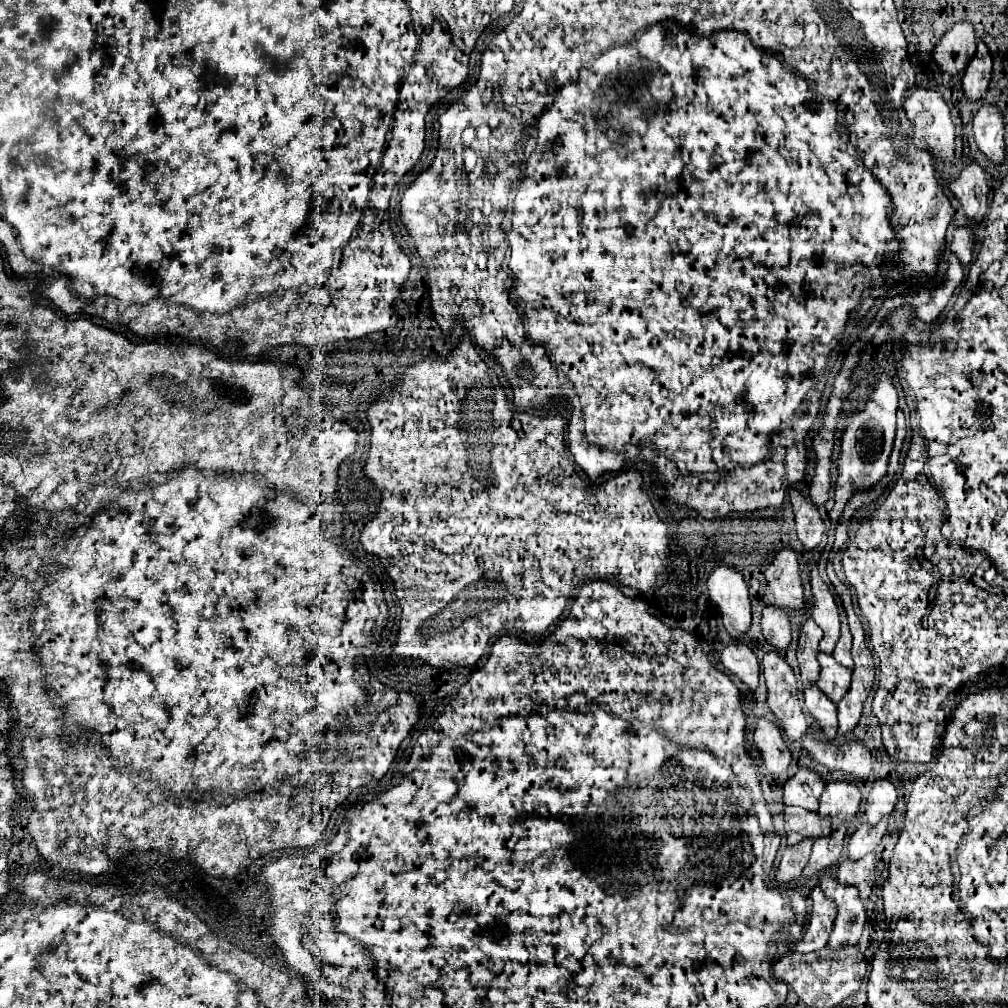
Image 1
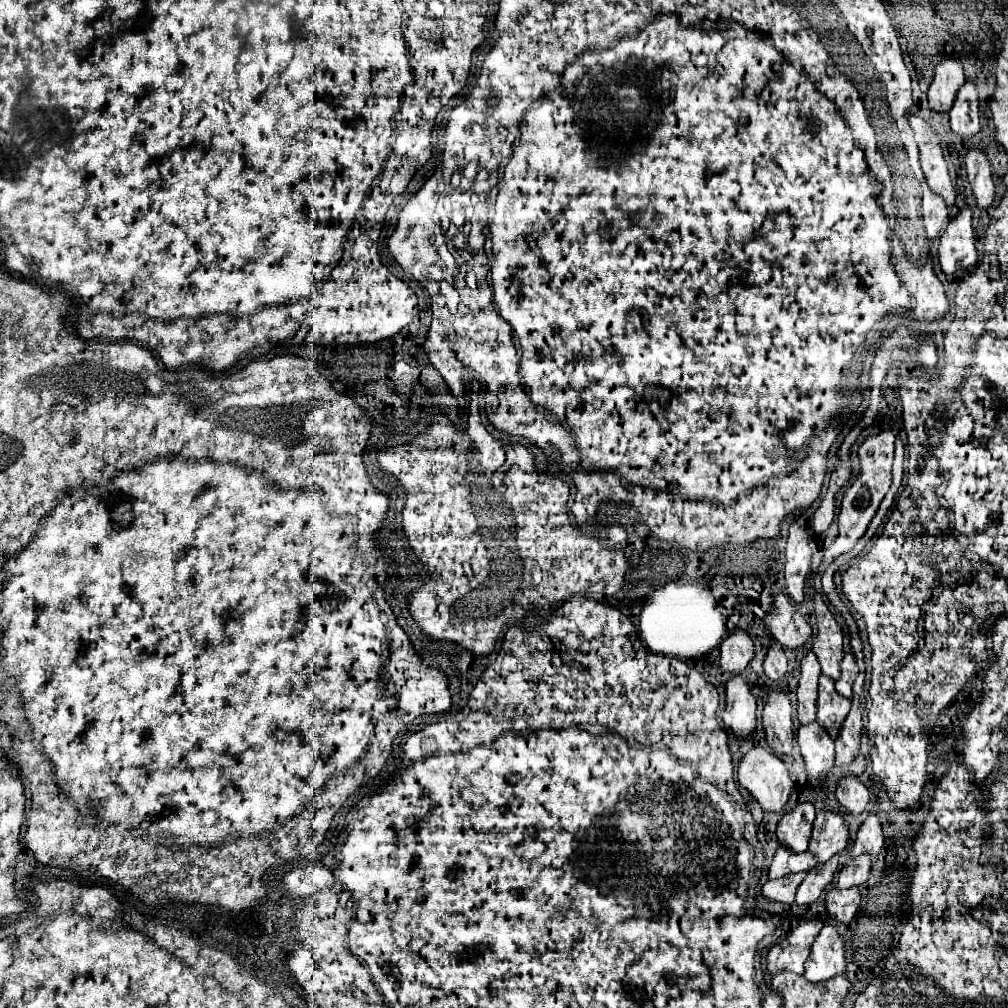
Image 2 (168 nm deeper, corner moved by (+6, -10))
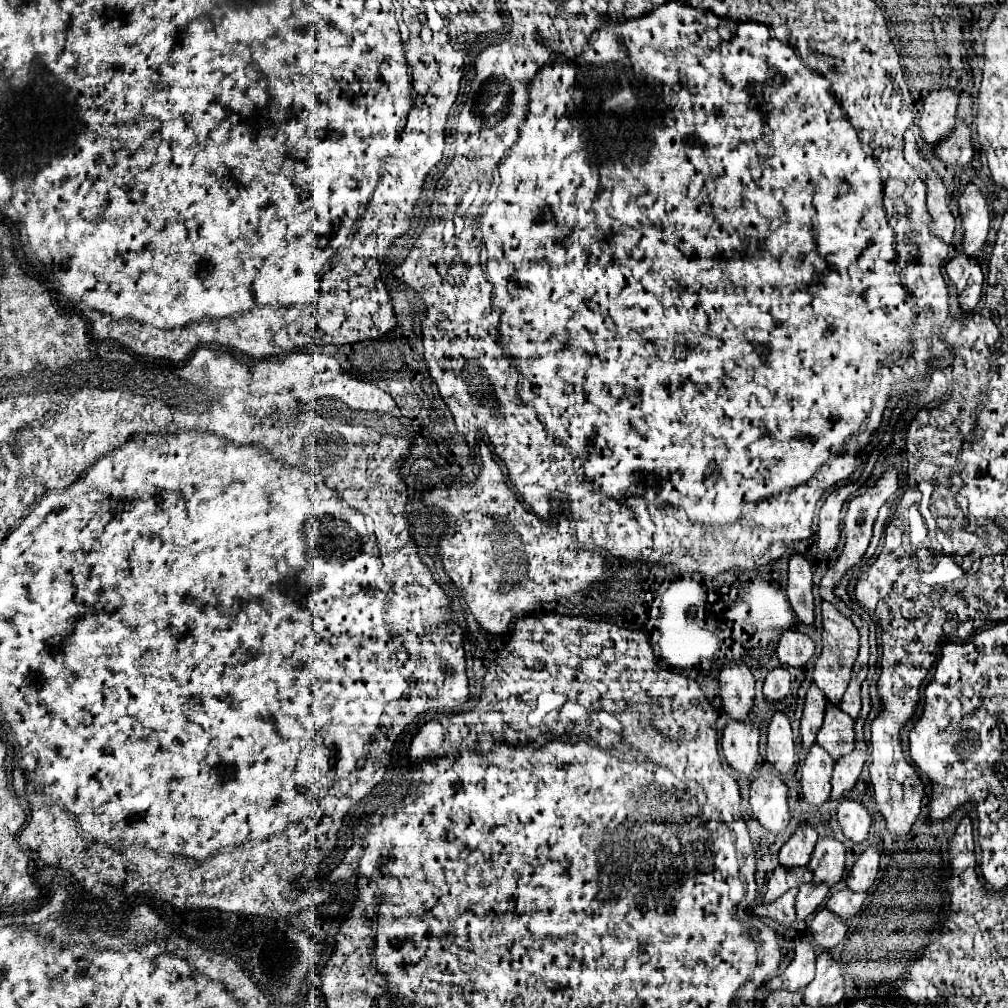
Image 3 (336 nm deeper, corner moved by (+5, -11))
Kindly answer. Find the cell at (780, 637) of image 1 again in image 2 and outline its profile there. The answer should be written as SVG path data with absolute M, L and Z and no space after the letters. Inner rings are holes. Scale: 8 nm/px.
M772 640L772 646L764 660L764 672L770 680L780 680L788 672L788 660L784 656L784 650L776 640Z

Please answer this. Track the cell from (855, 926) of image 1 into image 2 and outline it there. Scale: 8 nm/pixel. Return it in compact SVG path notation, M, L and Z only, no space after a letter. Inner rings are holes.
M826 920L826 926L818 934L812 952L806 960L804 978L808 982L822 982L838 974L844 974L844 970L846 970L846 956L844 956L840 928L832 926L830 920Z

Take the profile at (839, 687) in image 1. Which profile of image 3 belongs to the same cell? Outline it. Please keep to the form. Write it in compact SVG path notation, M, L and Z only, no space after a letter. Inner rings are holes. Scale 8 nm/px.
M827 701L825 711L825 723L817 733L817 743L827 749L827 753L837 761L839 757L847 755L855 747L855 731L853 731L853 719L847 717L839 709L839 705L831 705Z

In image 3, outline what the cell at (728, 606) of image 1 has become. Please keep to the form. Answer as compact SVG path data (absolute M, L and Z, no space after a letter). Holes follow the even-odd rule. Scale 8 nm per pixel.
M729 659L719 673L723 709L735 717L745 719L755 697L755 679L751 669L741 659Z

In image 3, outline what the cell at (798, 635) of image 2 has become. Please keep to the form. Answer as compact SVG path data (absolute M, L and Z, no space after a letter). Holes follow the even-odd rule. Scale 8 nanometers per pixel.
M785 631L777 645L777 657L781 665L803 667L815 653L815 643L801 631Z

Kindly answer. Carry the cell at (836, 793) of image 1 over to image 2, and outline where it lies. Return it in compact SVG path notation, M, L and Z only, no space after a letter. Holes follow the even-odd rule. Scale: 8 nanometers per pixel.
M818 812L810 836L810 852L816 862L828 862L848 846L848 824L840 812Z

